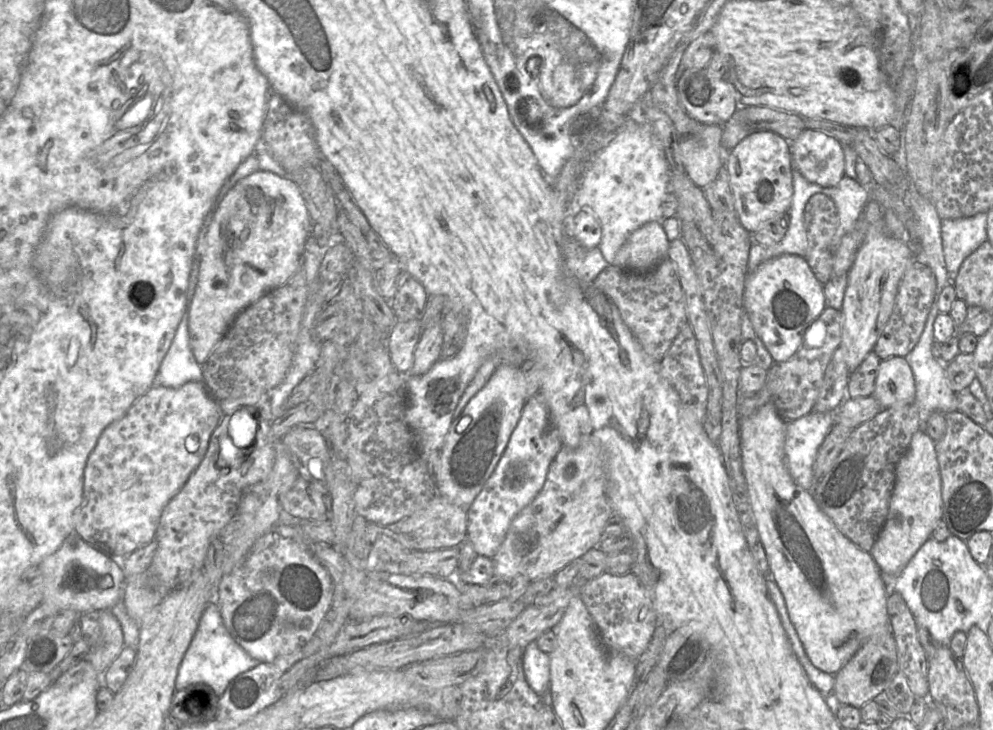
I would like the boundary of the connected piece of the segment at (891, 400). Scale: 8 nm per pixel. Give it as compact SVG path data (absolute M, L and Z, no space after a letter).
M905 357L880 361L873 394L883 409L915 402L915 380Z

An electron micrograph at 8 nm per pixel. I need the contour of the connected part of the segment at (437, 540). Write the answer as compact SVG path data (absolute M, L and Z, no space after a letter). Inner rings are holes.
M438 493L420 510L405 514L397 521L383 524L393 534L388 534L388 539L412 550L433 550L445 547L459 546L467 538L467 508L452 504Z

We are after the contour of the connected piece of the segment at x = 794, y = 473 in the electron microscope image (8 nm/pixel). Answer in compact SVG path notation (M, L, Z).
M812 411L799 419L785 420L785 465L793 481L804 490L811 491L815 486L816 481L813 475L813 463L815 461L820 445L831 431L835 421L836 411Z

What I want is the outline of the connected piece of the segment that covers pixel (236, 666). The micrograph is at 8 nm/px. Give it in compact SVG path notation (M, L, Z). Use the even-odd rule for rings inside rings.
M212 600L204 609L194 636L180 663L175 679L175 691L190 684L204 683L210 686L220 697L235 676L259 663L231 638L223 624L218 604Z

